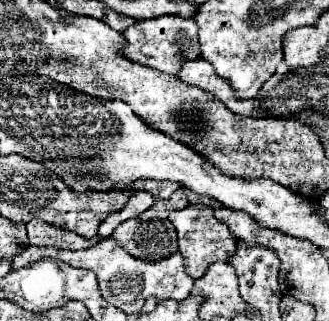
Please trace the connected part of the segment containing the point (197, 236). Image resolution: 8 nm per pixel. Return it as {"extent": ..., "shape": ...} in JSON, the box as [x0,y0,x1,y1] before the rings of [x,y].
{"extent":[169,205,237,279],"shape":[[[189,205],[185,209],[173,211],[169,215],[169,221],[175,225],[177,231],[177,241],[179,241],[179,253],[185,259],[185,273],[189,277],[199,279],[207,271],[205,267],[217,263],[217,261],[227,261],[233,251],[237,251],[237,241],[233,235],[229,235],[229,229],[223,227],[225,223],[219,223],[213,215],[213,209],[207,205]]]}

